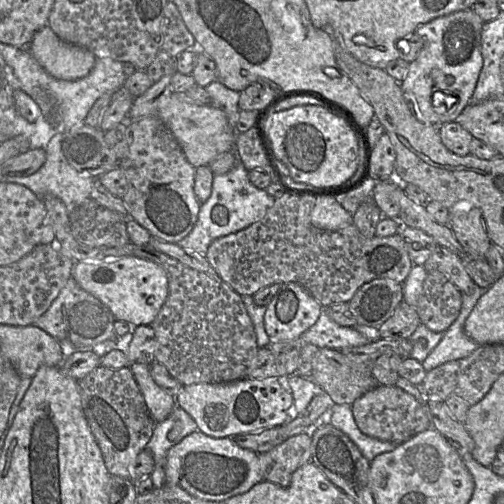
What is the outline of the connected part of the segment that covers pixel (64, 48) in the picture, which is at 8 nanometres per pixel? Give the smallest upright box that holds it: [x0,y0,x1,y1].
[27,25,97,81]

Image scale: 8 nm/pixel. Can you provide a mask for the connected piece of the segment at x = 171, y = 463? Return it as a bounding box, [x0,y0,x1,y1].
[164,431,264,501]

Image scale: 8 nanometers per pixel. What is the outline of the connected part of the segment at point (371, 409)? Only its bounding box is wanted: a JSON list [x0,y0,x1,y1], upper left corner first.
[351,385,432,444]

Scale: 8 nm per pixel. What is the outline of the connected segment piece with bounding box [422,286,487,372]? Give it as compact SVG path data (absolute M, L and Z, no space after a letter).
M477 286L472 294L462 294L462 307L456 321L444 332L440 343L423 361L426 372L450 361L470 356L479 344L470 339L464 332L465 322L487 289Z

